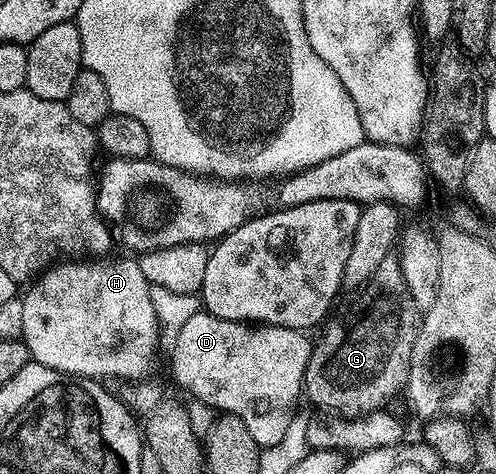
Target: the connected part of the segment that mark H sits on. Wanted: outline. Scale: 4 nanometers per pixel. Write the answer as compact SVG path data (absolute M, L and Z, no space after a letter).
M97 257L92 261L61 261L56 265L44 270L40 275L36 276L28 284L29 292L24 292L23 295L23 329L20 338L24 339L27 349L29 350L30 360L39 365L43 365L47 369L55 369L56 371L62 371L64 375L80 375L82 379L96 379L98 381L109 381L105 379L129 379L127 381L141 381L144 380L145 374L153 367L153 358L157 355L157 347L159 348L159 324L157 321L155 308L151 303L151 287L147 281L147 277L143 277L143 269L141 268L140 262L136 258L133 259L109 259L110 257Z

